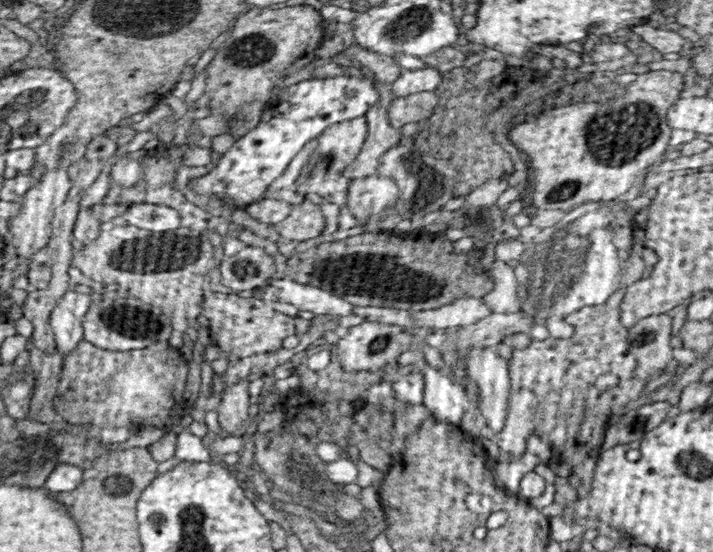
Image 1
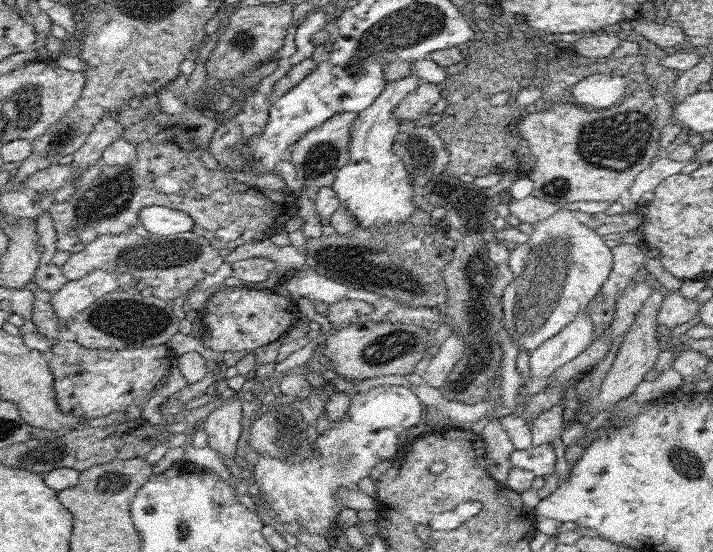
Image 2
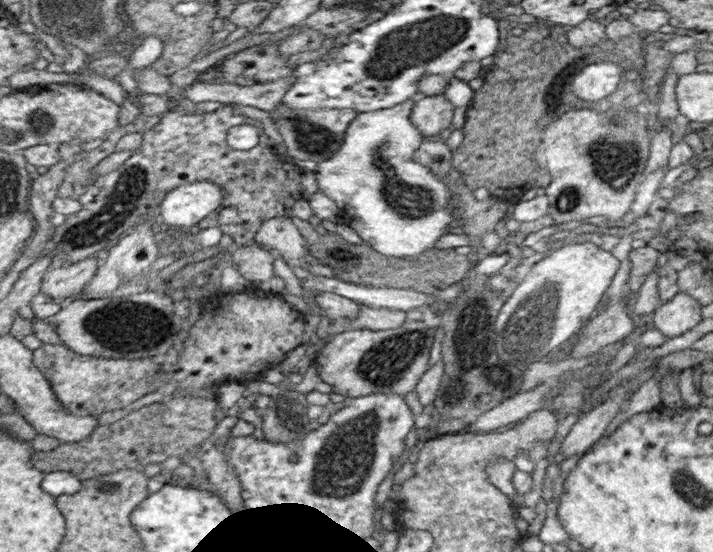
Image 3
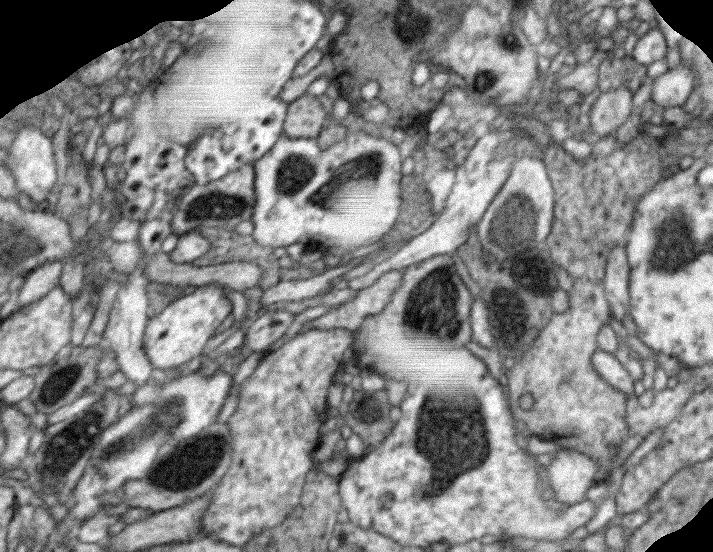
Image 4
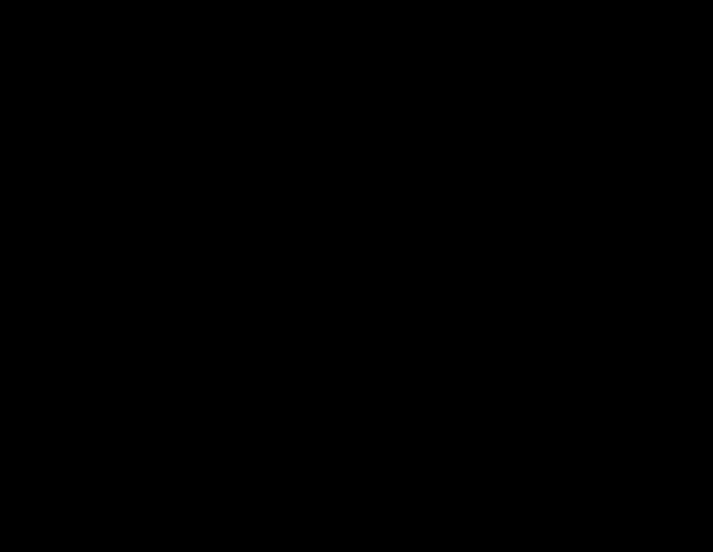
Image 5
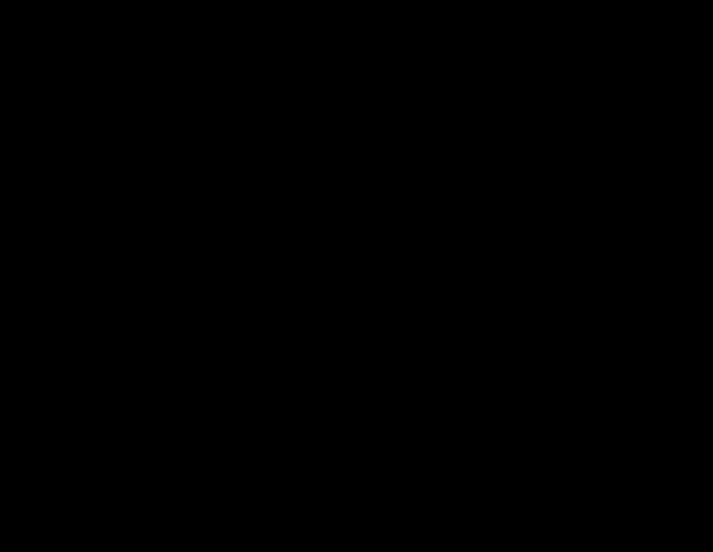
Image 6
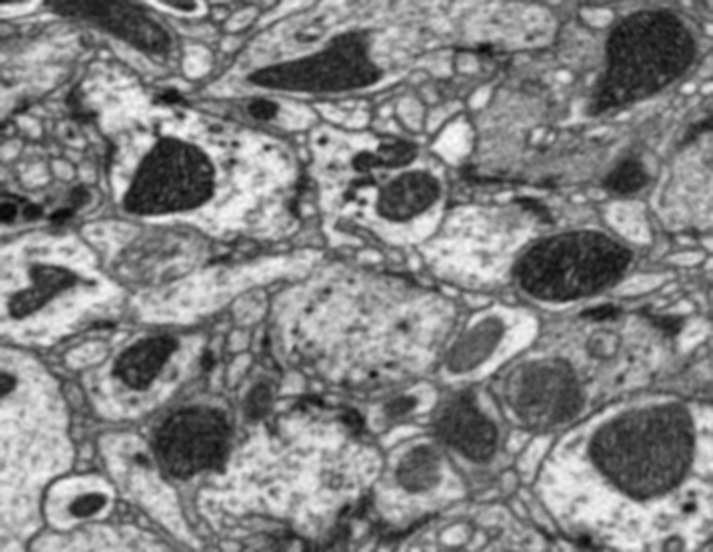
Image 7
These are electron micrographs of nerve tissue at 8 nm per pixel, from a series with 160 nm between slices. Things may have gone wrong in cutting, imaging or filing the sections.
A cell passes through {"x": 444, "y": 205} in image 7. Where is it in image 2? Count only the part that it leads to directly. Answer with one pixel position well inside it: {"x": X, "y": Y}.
{"x": 377, "y": 187}

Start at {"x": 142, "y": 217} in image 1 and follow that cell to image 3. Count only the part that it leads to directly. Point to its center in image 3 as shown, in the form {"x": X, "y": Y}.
{"x": 186, "y": 207}

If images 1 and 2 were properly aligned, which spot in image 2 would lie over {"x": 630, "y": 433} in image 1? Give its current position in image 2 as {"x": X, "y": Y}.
{"x": 627, "y": 429}

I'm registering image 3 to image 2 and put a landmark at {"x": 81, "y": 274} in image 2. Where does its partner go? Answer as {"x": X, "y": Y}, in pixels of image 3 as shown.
{"x": 96, "y": 273}

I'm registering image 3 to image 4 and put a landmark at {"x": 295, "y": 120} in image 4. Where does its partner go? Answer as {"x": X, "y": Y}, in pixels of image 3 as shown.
{"x": 422, "y": 110}

